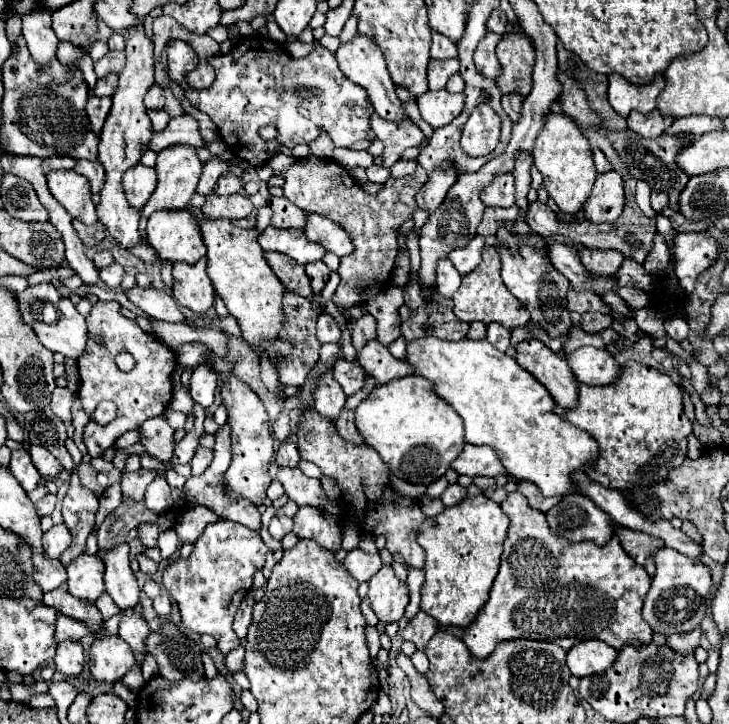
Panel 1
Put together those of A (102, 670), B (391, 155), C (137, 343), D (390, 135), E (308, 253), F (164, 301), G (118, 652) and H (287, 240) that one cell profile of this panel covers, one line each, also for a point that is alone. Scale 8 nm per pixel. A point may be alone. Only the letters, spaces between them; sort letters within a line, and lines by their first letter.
A G
B D
C
E H
F

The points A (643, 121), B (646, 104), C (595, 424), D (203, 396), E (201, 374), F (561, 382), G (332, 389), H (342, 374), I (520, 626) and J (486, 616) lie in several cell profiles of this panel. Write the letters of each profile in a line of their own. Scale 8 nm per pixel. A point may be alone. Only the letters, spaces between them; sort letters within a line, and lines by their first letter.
A
B
C
D E
F
G
H
I J

